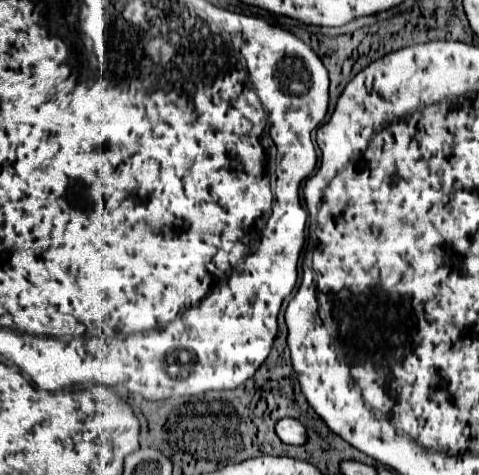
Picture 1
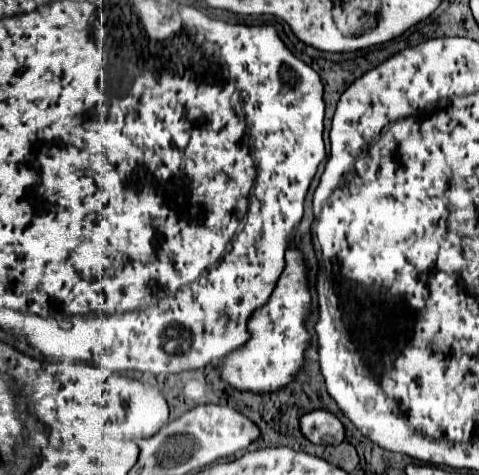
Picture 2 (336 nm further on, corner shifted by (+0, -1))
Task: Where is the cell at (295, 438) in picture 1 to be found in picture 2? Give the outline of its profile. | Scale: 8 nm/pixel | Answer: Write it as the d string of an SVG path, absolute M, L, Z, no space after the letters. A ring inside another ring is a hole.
M313 410L301 416L301 432L313 444L341 444L345 438L343 424L327 410Z

